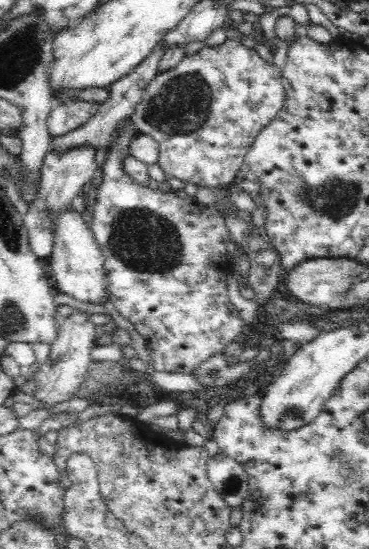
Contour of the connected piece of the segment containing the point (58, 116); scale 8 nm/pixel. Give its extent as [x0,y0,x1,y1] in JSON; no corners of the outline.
[46,101,99,137]

